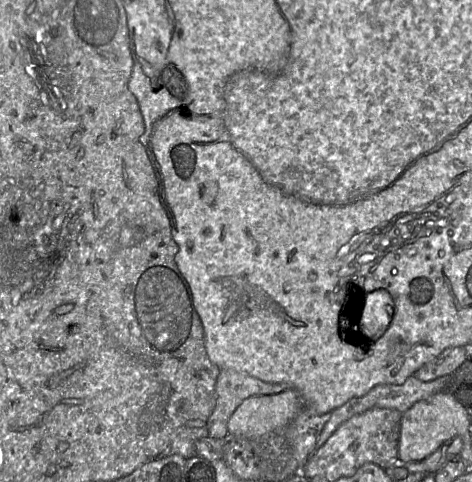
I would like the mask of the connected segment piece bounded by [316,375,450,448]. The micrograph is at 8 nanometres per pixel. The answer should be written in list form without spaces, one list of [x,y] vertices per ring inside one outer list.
[[[411,375],[406,379],[406,381],[403,384],[400,385],[377,385],[364,396],[352,398],[338,409],[332,411],[330,419],[325,424],[317,439],[316,446],[317,448],[321,447],[343,423],[345,423],[346,421],[348,421],[356,415],[363,414],[375,408],[395,409],[403,413],[410,409],[416,402],[426,399],[436,394],[437,392],[445,390],[449,386],[449,383],[450,375],[442,376],[432,381],[421,381],[414,375]]]

